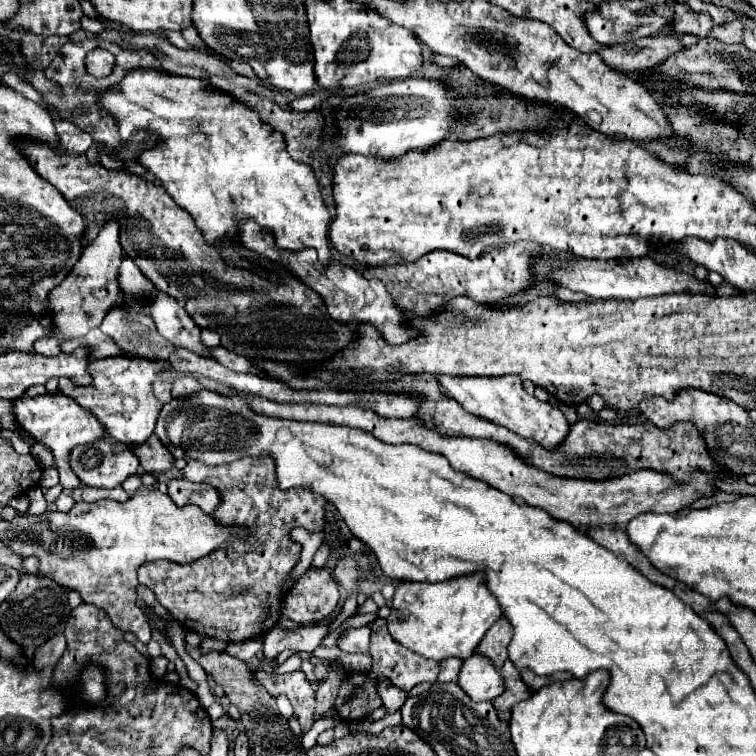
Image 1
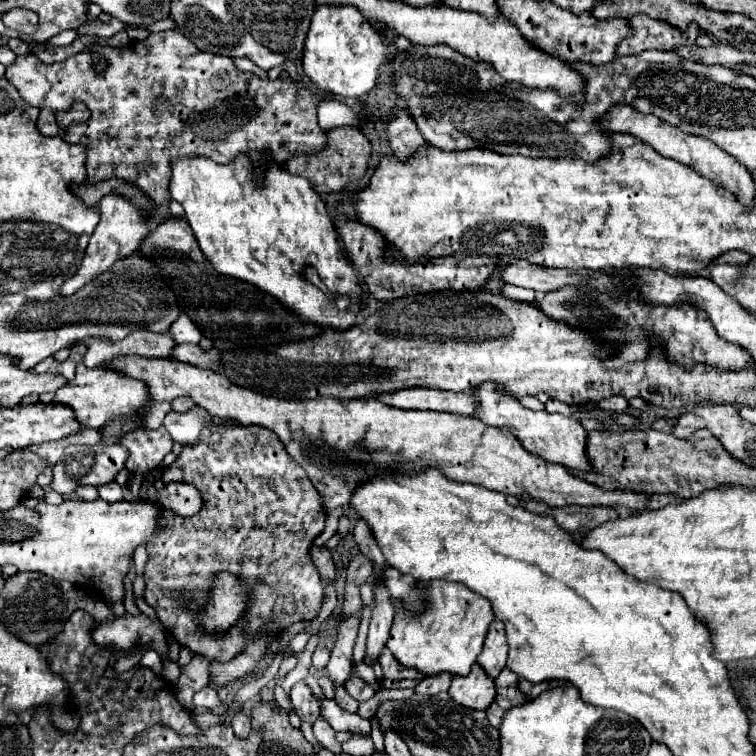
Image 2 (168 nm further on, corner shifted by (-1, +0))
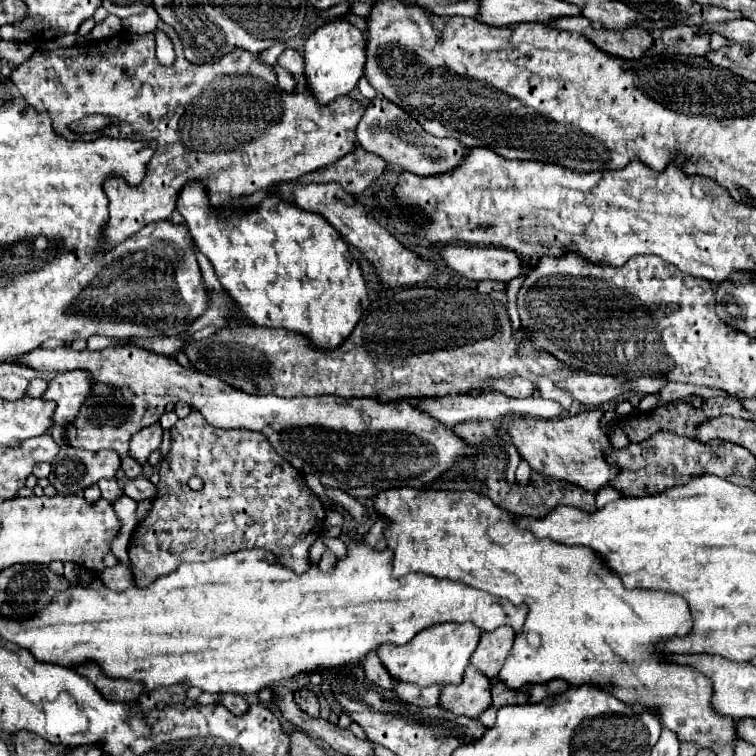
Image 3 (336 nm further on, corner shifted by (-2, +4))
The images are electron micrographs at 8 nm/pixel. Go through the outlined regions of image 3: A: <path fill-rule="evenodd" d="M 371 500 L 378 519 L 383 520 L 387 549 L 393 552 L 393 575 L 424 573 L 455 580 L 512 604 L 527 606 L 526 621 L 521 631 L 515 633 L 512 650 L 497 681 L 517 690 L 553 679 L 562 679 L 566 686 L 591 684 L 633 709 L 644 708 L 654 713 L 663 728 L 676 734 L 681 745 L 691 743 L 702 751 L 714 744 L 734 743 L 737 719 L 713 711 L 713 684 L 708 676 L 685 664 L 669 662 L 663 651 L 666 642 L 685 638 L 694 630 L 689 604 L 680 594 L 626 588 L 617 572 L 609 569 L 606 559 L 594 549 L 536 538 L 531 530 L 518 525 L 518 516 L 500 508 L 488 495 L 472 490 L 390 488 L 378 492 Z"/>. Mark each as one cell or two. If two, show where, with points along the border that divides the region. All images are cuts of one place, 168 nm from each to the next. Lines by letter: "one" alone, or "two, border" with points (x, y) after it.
A: one

